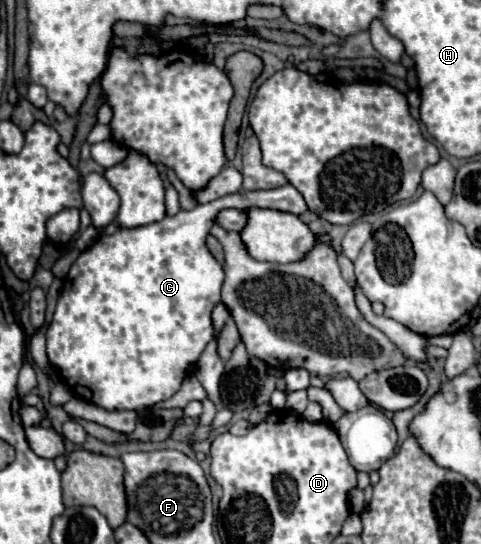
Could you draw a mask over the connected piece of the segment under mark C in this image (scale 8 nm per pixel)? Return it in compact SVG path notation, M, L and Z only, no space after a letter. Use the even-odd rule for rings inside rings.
M292 184L274 190L240 190L208 204L198 204L194 210L180 210L148 226L120 228L112 236L100 236L90 250L78 256L64 278L54 320L46 330L50 364L58 370L72 394L104 410L140 410L160 404L178 392L184 378L194 372L206 344L214 338L210 314L214 306L220 304L224 270L210 254L204 240L210 232L210 222L226 208L270 208L290 214L308 210L302 194Z

